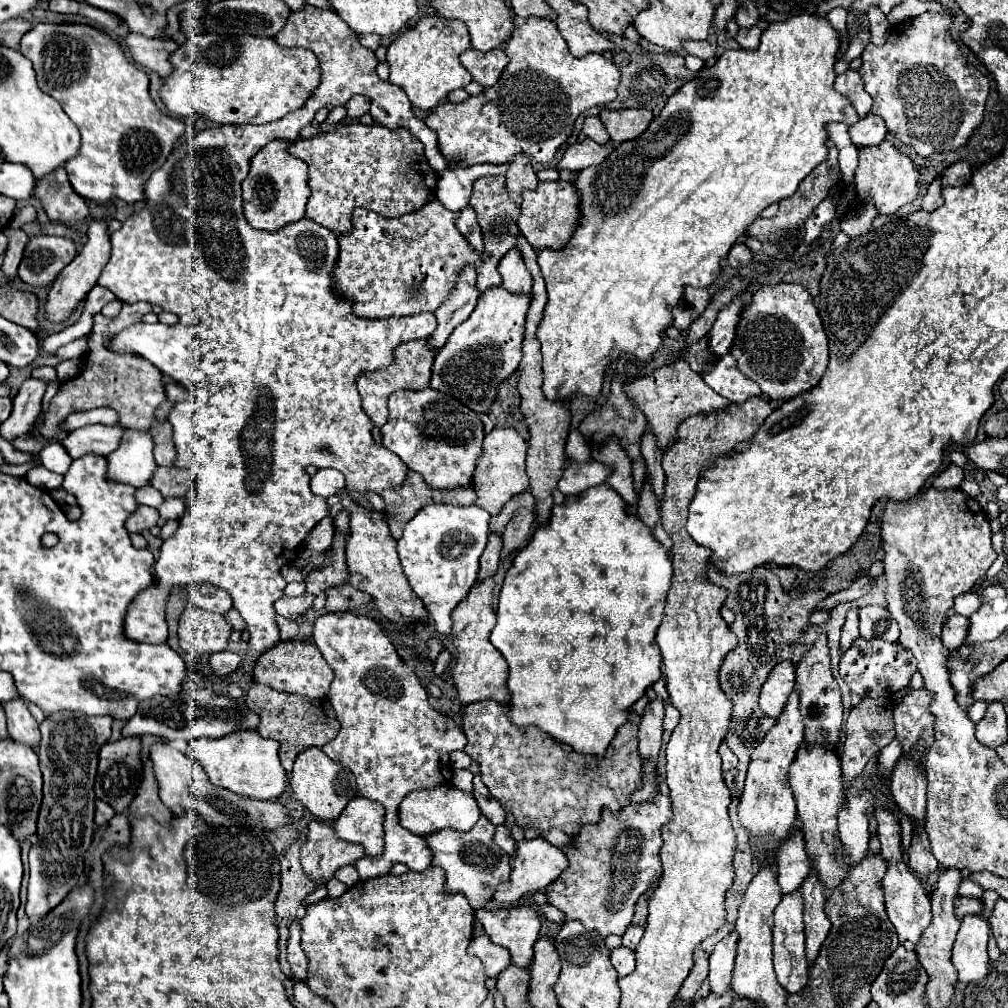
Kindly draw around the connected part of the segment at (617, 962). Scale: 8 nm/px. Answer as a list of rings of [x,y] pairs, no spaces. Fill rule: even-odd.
[[[627,947],[613,949],[613,953],[611,953],[611,963],[613,963],[613,967],[617,969],[619,977],[625,977],[625,975],[629,975],[629,973],[635,971],[635,953],[629,951]]]

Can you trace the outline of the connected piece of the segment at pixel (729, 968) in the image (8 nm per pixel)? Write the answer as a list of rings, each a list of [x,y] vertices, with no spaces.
[[[729,933],[723,941],[719,941],[709,957],[709,983],[711,991],[717,995],[723,995],[731,989],[731,977],[733,977],[733,965],[735,965],[735,949],[737,949],[737,933]]]

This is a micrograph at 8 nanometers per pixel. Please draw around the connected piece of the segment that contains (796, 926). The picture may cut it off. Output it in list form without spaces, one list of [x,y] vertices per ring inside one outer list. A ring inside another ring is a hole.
[[[797,891],[783,895],[781,903],[775,909],[775,927],[773,927],[773,963],[775,973],[781,987],[789,993],[797,993],[807,985],[809,979],[809,963],[805,957],[805,933],[803,933],[803,915],[801,915],[801,899],[797,899]]]

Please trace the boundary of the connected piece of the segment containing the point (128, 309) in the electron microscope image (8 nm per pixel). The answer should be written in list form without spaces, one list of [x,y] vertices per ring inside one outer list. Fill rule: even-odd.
[[[141,301],[141,303],[133,303],[133,305],[123,303],[119,315],[113,317],[113,319],[109,319],[105,315],[95,315],[93,317],[95,323],[93,323],[91,339],[89,339],[89,357],[93,359],[93,365],[81,377],[61,383],[59,393],[51,399],[49,409],[41,415],[43,417],[43,421],[39,425],[41,435],[45,435],[53,441],[61,441],[65,437],[65,433],[59,431],[59,423],[61,423],[61,419],[65,419],[65,415],[69,415],[71,411],[85,411],[85,409],[95,409],[95,407],[109,405],[121,415],[121,425],[123,427],[145,429],[145,431],[153,433],[155,459],[157,459],[159,465],[169,465],[169,467],[175,465],[177,449],[175,449],[173,439],[171,439],[171,425],[167,421],[157,423],[157,419],[155,419],[157,405],[165,401],[161,371],[157,371],[157,367],[153,367],[151,363],[145,363],[145,359],[139,359],[139,357],[133,357],[133,355],[111,355],[111,351],[105,349],[105,341],[109,337],[113,337],[121,329],[141,321],[141,317],[149,311],[153,311],[153,307],[145,301]]]

